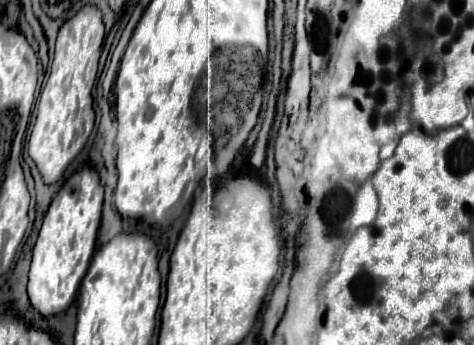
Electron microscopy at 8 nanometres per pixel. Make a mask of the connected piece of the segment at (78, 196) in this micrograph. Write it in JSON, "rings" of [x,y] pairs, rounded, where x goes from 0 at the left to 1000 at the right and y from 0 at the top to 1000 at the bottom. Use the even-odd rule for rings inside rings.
{"rings":[[[186,478],[165,490],[114,565],[89,658],[80,670],[72,722],[68,722],[68,768],[59,797],[59,861],[76,901],[89,913],[118,913],[143,896],[156,872],[169,814],[186,780],[190,745],[203,716],[203,675],[215,617],[219,542],[211,536],[207,496]]]}

